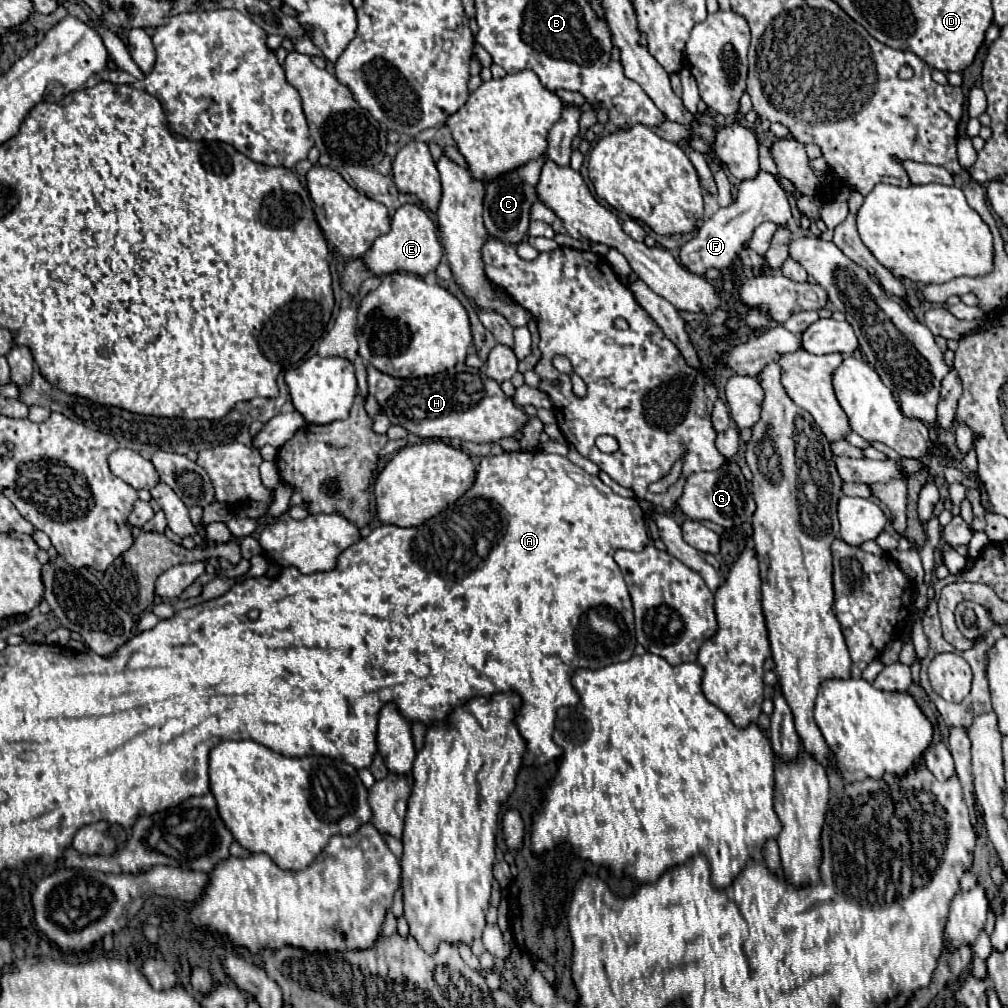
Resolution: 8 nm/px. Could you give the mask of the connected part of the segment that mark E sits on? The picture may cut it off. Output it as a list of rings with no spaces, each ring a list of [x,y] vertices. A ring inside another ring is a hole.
[[[402,204],[392,218],[390,232],[376,238],[374,246],[364,256],[364,262],[376,276],[390,274],[394,270],[404,270],[404,272],[412,272],[418,276],[426,276],[428,272],[434,272],[438,268],[440,258],[442,258],[442,244],[438,238],[436,224],[418,204]]]

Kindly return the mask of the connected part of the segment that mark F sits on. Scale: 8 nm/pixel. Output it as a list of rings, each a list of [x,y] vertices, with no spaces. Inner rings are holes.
[[[758,170],[756,178],[752,180],[742,180],[738,186],[738,196],[736,202],[720,208],[712,218],[704,220],[702,228],[698,230],[698,234],[686,242],[680,250],[680,262],[686,270],[690,270],[692,274],[704,276],[704,272],[708,268],[718,268],[718,270],[726,270],[732,266],[732,262],[736,260],[738,250],[750,240],[754,228],[764,222],[770,220],[778,226],[784,226],[790,218],[790,206],[788,206],[788,198],[786,192],[782,190],[780,182],[766,170]]]

